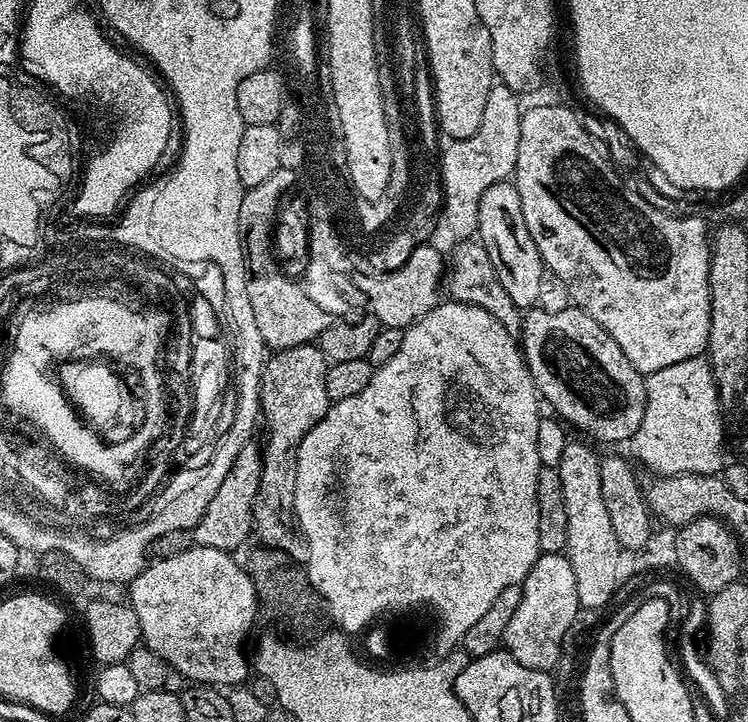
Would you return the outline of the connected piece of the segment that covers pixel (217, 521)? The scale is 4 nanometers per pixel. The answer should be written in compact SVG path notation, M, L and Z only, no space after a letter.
M249 442L238 450L238 458L230 466L226 478L222 478L222 486L218 486L218 494L210 498L210 506L206 506L206 514L196 527L191 529L192 539L202 547L213 547L228 553L235 553L235 548L240 548L254 532L252 522L252 507L258 494L258 486L262 482L262 466L264 465L264 453L261 445Z

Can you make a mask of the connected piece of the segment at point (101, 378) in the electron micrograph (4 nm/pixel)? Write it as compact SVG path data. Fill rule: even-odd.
M100 358L65 360L59 365L60 389L69 404L93 429L103 430L105 433L112 432L115 428L134 427L135 429L138 424L137 393L134 388L132 393L131 386L111 367L115 368L111 363Z

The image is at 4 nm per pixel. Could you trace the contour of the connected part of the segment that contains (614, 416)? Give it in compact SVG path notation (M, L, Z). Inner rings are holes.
M533 306L523 313L518 343L541 401L547 407L549 404L565 425L593 436L588 437L593 441L631 441L642 424L642 414L646 414L645 377L630 366L622 346L590 314L575 306L553 312L540 307Z

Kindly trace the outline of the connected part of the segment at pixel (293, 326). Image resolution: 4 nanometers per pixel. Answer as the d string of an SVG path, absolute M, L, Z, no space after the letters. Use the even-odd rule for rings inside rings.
M279 168L270 174L270 178L266 178L266 182L245 191L238 210L238 230L248 266L248 297L254 310L254 322L258 322L258 334L262 334L265 345L277 352L319 341L322 330L334 322L330 313L307 296L303 283L284 273L273 255L276 214L282 201L293 191L292 183L296 177L295 171Z

